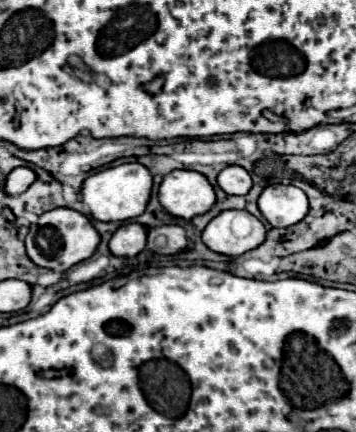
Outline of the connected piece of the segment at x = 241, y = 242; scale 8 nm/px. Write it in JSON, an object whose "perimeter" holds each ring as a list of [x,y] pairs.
{"perimeter":[[[225,210],[207,224],[203,242],[213,252],[241,256],[265,242],[265,226],[247,210]]]}

